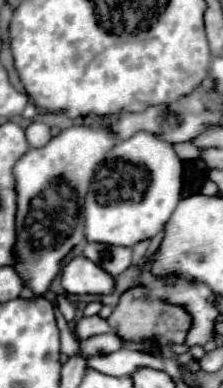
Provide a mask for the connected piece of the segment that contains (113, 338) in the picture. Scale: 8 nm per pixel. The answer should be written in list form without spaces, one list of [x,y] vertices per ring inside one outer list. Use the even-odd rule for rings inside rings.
[[[98,334],[98,336],[92,336],[92,338],[86,338],[86,340],[80,340],[80,350],[82,354],[86,356],[94,356],[94,354],[100,354],[100,352],[116,352],[116,350],[122,350],[122,348],[128,348],[130,342],[122,342],[122,338],[118,338],[118,334]]]

